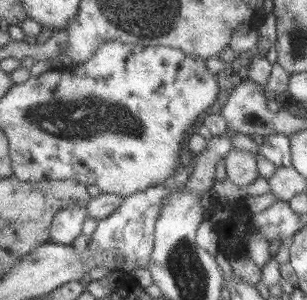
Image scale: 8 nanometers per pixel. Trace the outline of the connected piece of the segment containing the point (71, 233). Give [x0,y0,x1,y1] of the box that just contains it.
[49,204,87,246]

